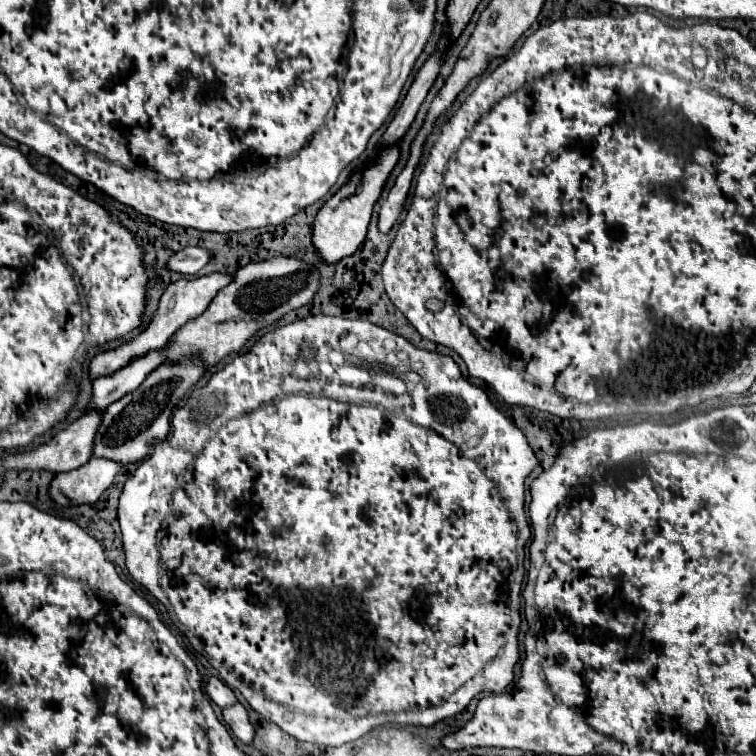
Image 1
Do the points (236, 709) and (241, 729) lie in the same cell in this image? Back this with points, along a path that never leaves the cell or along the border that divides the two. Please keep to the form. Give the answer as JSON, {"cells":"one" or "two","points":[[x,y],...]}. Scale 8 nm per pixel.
{"cells":"one","points":[[237,719]]}

